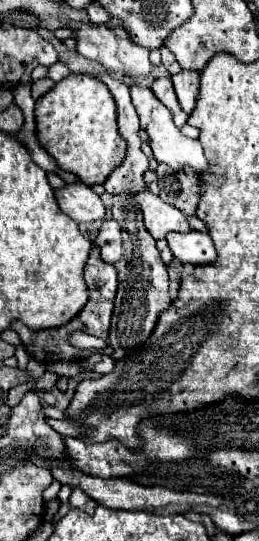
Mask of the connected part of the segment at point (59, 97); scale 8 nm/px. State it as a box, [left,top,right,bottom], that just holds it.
[35,74,127,184]

